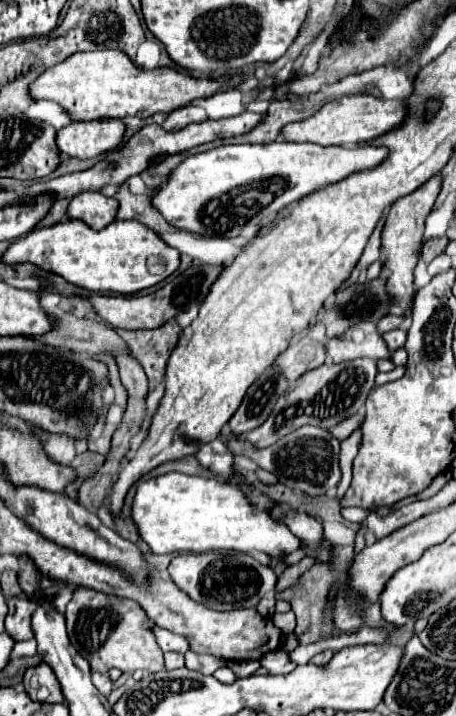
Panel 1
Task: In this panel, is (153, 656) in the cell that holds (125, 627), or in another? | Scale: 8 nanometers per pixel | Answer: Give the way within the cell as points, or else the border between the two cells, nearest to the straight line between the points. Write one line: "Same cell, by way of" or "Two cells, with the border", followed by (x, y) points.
Same cell, by way of (136, 643)

